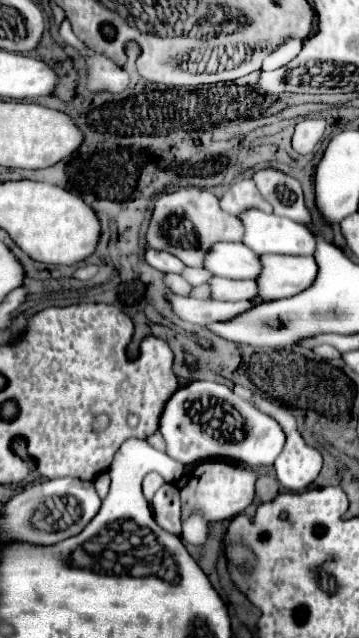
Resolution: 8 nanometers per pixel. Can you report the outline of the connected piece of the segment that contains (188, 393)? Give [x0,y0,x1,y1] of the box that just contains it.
[159,380,285,468]

